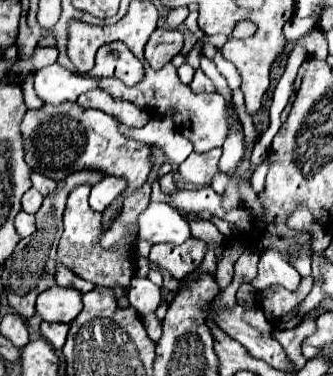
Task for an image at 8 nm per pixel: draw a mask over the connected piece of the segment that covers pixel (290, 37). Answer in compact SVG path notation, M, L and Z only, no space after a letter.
M307 16L307 18L293 18L293 22L285 24L285 38L287 42L295 42L299 36L303 36L311 26L315 26L317 16Z

